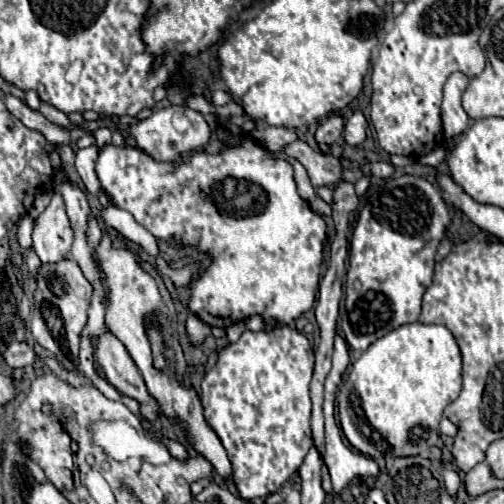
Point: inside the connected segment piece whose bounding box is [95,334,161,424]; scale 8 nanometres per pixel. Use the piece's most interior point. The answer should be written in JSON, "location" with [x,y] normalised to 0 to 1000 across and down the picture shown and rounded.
{"location":[238,734]}

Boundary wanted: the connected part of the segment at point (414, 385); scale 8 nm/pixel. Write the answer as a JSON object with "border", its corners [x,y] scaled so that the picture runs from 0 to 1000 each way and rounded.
{"border":[[[800,643],[736,683],[736,690],[700,718],[688,758],[669,778],[673,837],[688,873],[736,909],[843,901],[871,873],[875,825],[911,786],[915,766],[915,694],[895,655],[879,643]]]}

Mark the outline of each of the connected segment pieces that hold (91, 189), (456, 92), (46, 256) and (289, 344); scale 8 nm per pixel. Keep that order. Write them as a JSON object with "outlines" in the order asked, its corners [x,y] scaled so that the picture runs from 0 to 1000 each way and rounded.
{"outlines":[[[[177,290],[177,294],[165,294],[153,302],[153,313],[149,313],[149,329],[153,329],[153,341],[173,373],[177,385],[196,385],[200,381],[200,365],[196,365],[196,353],[188,345],[188,313],[192,313],[192,302],[196,294],[192,290]]],[[[903,143],[891,151],[879,175],[879,206],[875,206],[875,238],[883,278],[915,270],[931,250],[931,230],[915,210],[915,190],[931,167],[931,155]]],[[[105,385],[93,417],[73,433],[65,452],[65,496],[81,520],[121,520],[137,512],[145,484],[141,444],[125,413],[125,389]]],[[[554,647],[534,659],[486,655],[470,679],[450,683],[435,694],[431,722],[403,750],[399,798],[407,810],[407,829],[454,901],[454,913],[462,921],[462,956],[478,988],[502,992],[550,976],[601,921],[621,881],[613,786],[621,722],[625,706],[617,679],[585,651]]]]}

